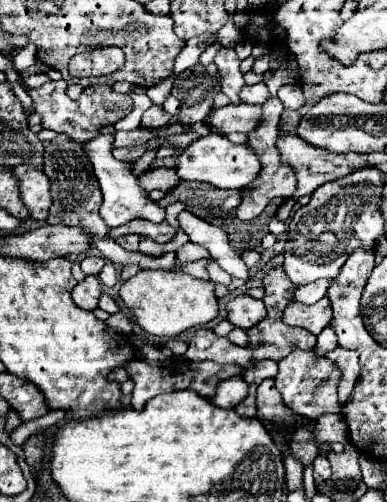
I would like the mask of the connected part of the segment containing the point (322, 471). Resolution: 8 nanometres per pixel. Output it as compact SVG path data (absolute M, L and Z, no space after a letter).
M319 454L313 462L315 466L315 472L313 472L313 478L315 478L315 484L321 486L325 484L329 478L331 478L331 464L327 462L327 454Z

